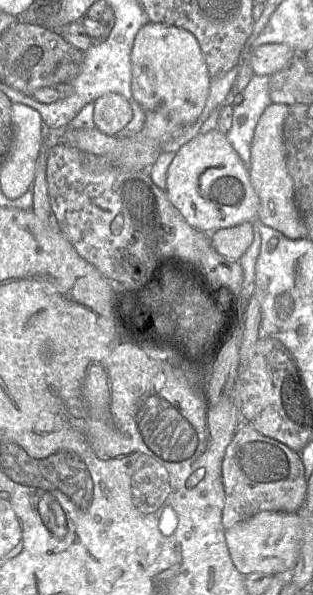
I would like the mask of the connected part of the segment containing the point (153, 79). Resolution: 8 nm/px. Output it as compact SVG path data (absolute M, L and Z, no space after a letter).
M148 22L138 31L131 51L131 90L133 99L142 108L145 121L140 132L130 138L121 157L104 157L89 152L81 153L81 163L88 171L106 171L109 168L149 170L158 157L165 153L163 146L189 127L201 114L210 88L208 67L195 36L186 29L163 23Z

